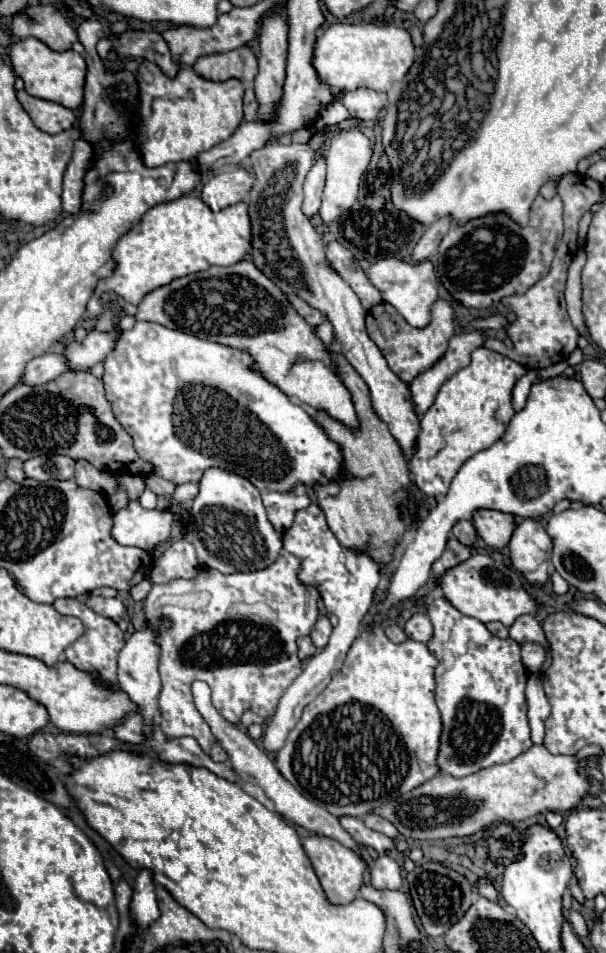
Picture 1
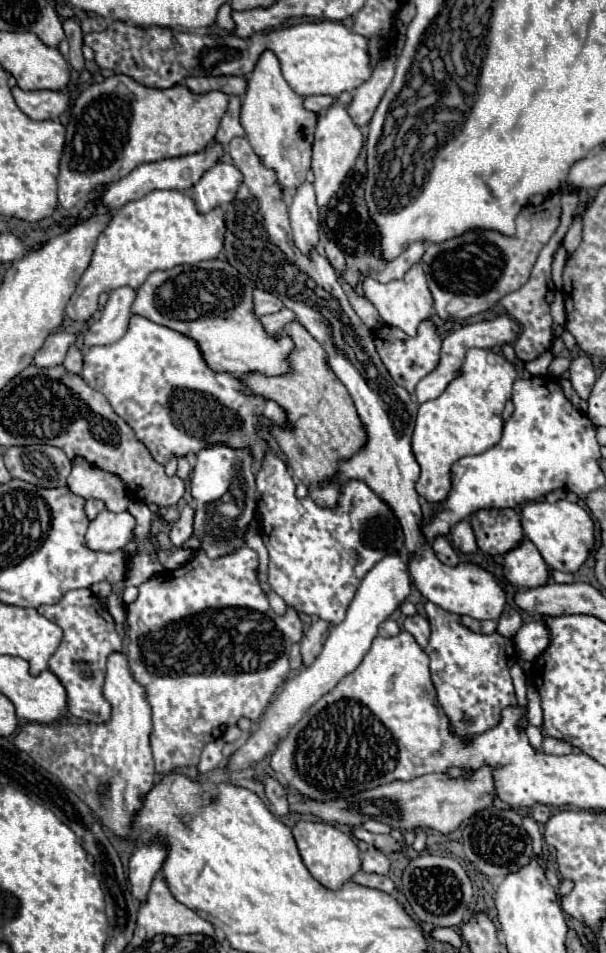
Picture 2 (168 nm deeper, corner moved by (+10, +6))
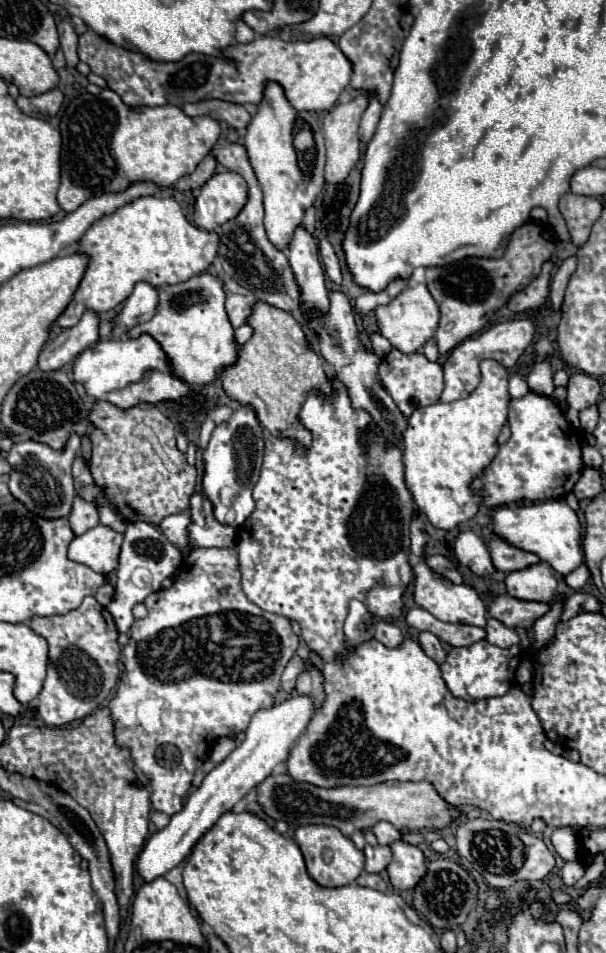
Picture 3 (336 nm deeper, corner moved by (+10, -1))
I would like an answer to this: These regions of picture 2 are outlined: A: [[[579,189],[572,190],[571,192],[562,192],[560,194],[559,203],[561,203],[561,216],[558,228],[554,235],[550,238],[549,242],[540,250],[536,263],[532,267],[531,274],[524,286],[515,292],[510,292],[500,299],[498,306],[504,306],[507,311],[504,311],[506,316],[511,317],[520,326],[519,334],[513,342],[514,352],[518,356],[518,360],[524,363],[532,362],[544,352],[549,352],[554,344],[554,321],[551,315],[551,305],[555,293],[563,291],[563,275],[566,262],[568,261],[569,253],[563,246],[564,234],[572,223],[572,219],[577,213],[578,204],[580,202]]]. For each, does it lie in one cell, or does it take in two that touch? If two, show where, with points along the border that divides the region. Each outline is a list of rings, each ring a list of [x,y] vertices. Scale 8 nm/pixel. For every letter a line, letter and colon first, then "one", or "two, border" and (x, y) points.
A: two, border (562, 244), (555, 250), (549, 272), (556, 291)

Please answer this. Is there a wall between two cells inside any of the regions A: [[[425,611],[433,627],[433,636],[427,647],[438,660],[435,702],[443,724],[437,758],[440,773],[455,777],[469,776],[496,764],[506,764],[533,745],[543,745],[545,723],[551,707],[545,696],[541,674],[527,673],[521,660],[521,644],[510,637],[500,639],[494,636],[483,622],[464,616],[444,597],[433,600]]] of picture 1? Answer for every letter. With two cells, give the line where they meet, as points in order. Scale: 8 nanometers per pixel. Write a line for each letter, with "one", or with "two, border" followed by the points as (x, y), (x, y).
A: two, border (530, 674), (526, 681), (524, 696), (527, 704), (528, 730), (533, 744)

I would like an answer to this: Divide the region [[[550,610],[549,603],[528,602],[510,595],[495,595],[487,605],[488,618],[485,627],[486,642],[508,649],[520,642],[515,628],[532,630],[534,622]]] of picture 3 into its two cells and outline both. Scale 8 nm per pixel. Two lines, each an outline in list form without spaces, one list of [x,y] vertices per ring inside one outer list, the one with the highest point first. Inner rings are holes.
[[[507,594],[495,595],[487,605],[488,617],[497,619],[510,629],[525,627],[532,630],[534,622],[548,610],[549,603],[520,601]]]
[[[493,617],[487,618],[486,625],[483,628],[486,630],[486,642],[490,642],[492,645],[497,645],[501,649],[519,645],[520,638],[515,629],[506,627],[506,625]]]

